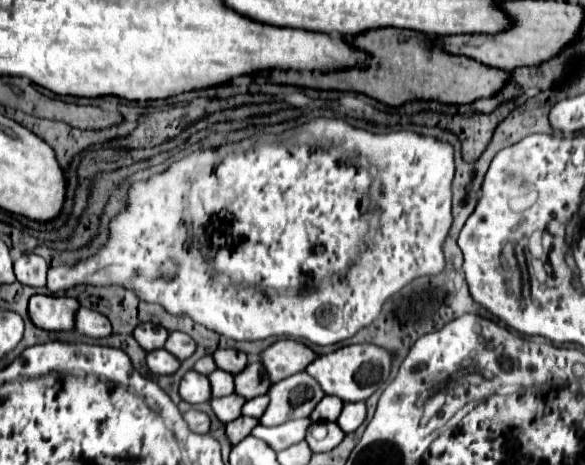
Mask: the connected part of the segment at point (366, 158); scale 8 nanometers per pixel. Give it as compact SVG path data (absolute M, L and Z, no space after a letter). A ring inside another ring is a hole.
M313 120L307 126L297 128L297 130L287 130L285 134L253 134L245 142L229 144L219 150L201 150L181 162L185 162L185 166L173 164L167 172L157 174L145 182L133 184L129 192L127 208L109 226L111 240L99 250L97 256L93 256L87 262L81 262L77 266L51 268L47 274L47 288L55 294L79 282L89 282L93 286L121 284L137 292L141 300L161 304L167 312L173 312L173 314L191 316L197 324L203 324L211 328L213 332L219 332L221 336L227 336L233 340L263 340L269 336L287 336L287 338L305 338L313 344L327 346L327 344L347 340L357 330L369 326L369 322L373 322L379 316L385 298L399 292L399 288L409 284L415 276L437 274L445 266L441 246L453 222L451 180L455 176L455 164L453 164L453 146L439 142L431 136L419 136L406 129L376 134L359 128L351 128L341 120Z

